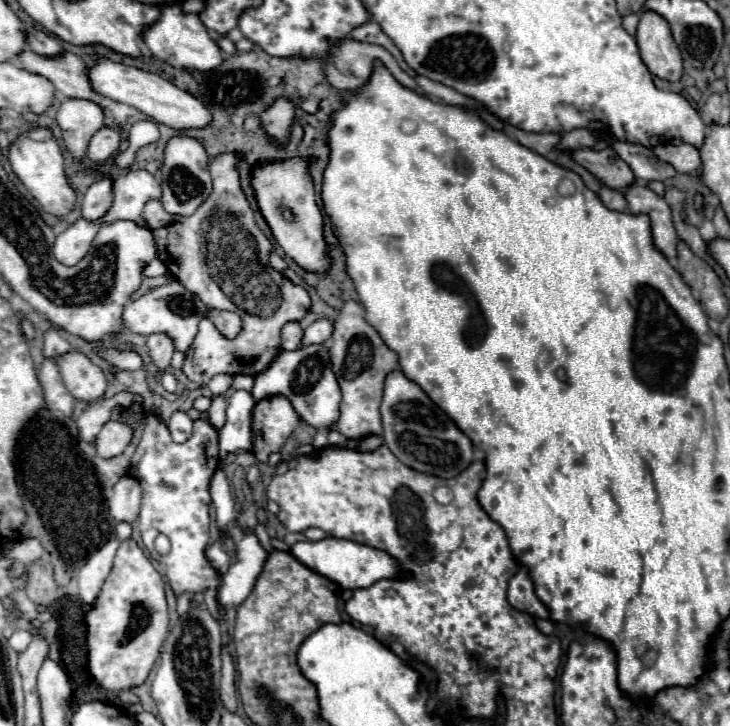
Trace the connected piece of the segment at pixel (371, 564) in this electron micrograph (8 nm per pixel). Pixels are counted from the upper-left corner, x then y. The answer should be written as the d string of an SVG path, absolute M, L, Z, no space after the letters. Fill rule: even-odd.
M322 538L318 542L296 542L290 548L290 554L296 560L302 560L302 564L306 564L310 570L334 580L340 588L348 588L348 590L358 590L358 588L368 588L374 582L382 580L382 578L394 578L400 576L400 568L396 564L396 560L386 554L384 550L376 550L372 546L364 546L352 540L338 540L338 538Z

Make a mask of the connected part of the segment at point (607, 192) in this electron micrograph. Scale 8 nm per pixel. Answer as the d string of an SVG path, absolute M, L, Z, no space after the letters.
M602 186L600 192L598 192L598 198L600 198L600 200L604 202L604 206L610 208L610 210L618 210L618 212L626 212L626 210L628 210L626 198L624 198L620 192L612 190L612 188Z

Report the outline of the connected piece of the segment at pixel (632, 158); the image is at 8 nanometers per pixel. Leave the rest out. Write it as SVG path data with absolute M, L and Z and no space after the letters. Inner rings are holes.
M614 140L612 148L614 148L614 152L618 152L618 156L632 168L632 172L640 180L648 180L648 182L650 180L660 180L660 182L666 182L676 172L670 164L658 160L654 156L654 152L650 148L646 148L646 146Z

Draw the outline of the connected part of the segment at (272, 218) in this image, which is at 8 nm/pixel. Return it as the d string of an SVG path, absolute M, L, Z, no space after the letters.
M304 156L286 160L260 160L250 170L250 184L260 214L264 216L274 240L280 244L284 254L306 272L326 274L332 266L332 256L324 240L324 216L316 204L314 180L310 180L310 160Z

